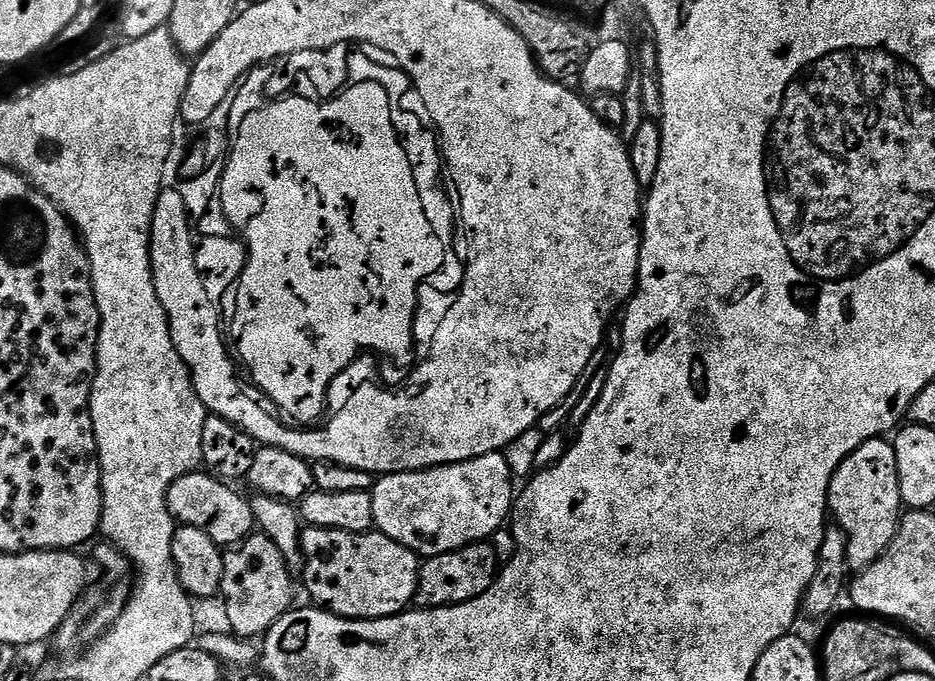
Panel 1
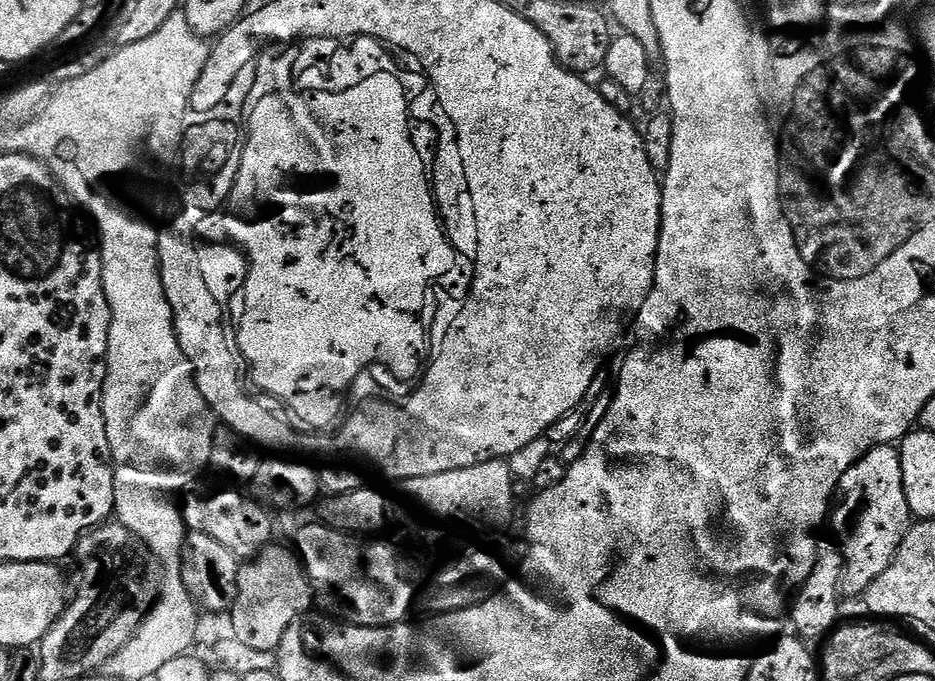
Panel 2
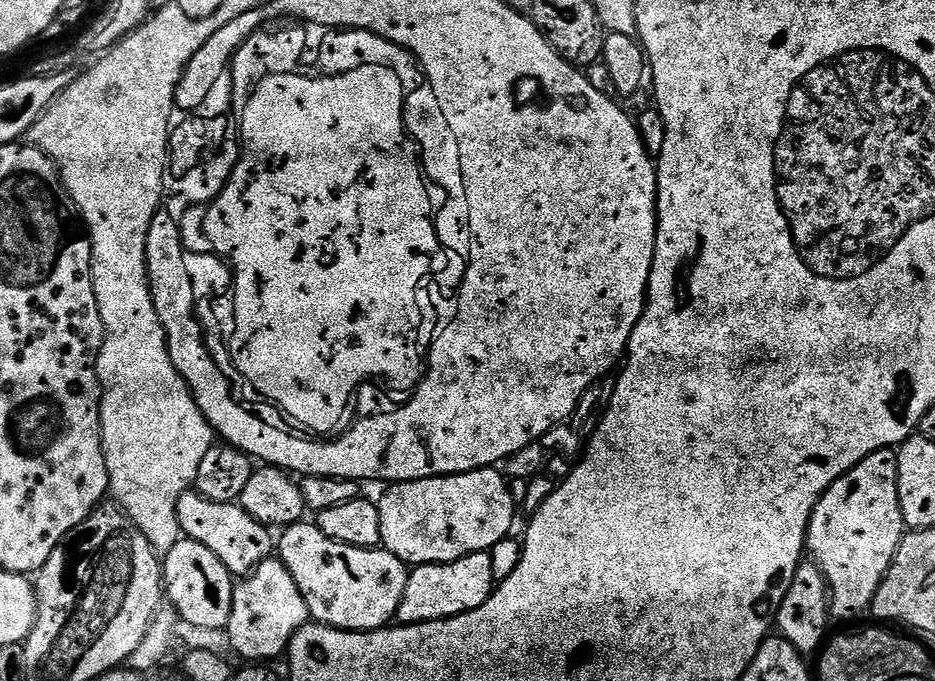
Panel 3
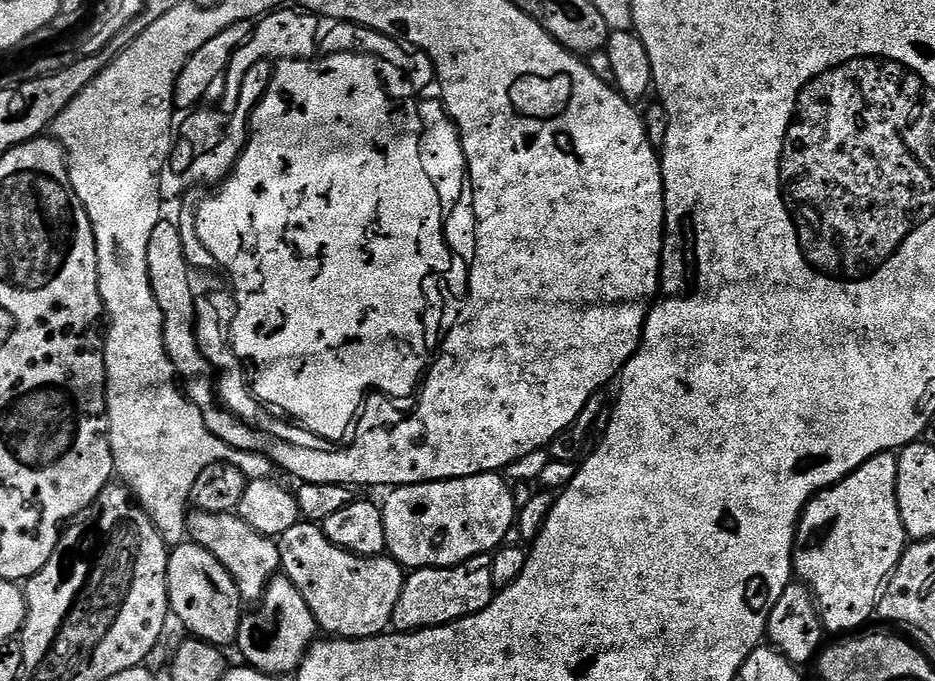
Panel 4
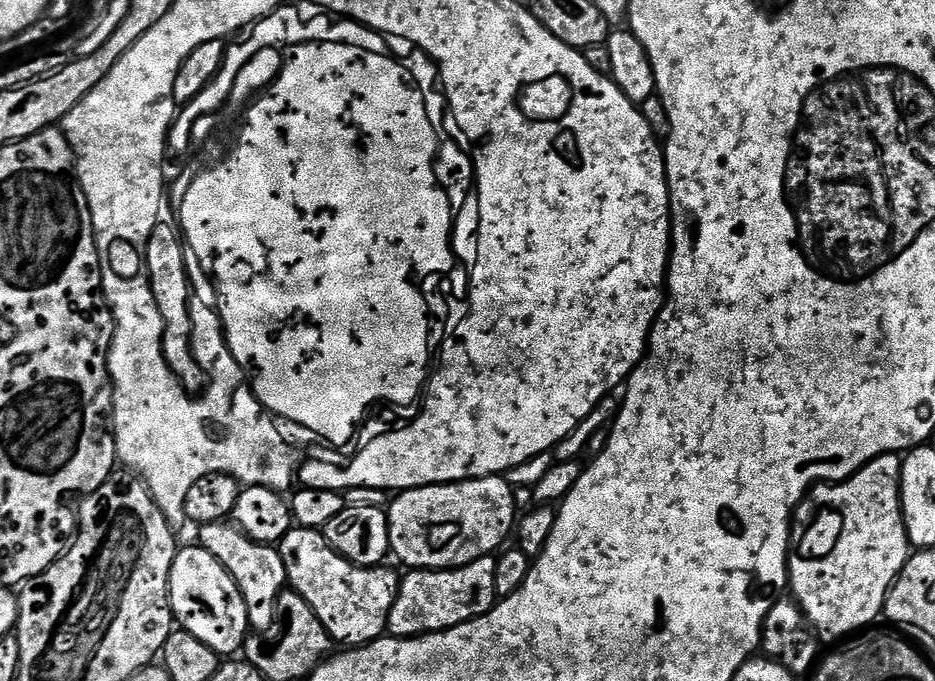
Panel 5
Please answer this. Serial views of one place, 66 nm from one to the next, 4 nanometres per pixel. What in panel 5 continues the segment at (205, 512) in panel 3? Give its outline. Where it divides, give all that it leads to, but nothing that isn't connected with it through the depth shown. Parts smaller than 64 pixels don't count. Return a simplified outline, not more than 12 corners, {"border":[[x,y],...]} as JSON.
{"border":[[232,522],[201,524],[234,578],[248,627],[267,634],[288,584],[282,554]]}

